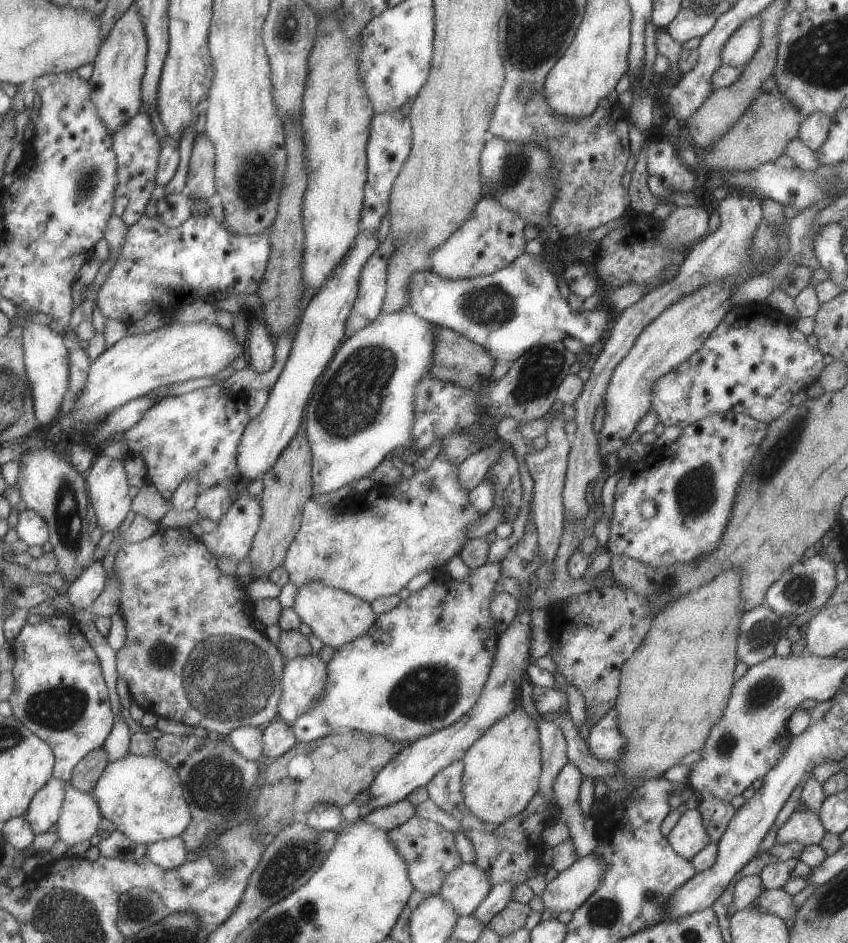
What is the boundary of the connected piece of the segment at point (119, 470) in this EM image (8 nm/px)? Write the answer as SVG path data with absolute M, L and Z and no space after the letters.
M99 451L83 478L97 526L102 532L115 531L125 520L131 504L123 460L107 457Z

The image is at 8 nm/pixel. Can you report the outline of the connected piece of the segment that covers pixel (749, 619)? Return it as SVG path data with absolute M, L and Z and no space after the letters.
M759 604L751 610L741 613L739 617L739 636L735 645L737 659L747 668L759 662L763 662L766 658L774 654L774 646L781 637L782 628L779 627L779 617L773 610L765 604Z

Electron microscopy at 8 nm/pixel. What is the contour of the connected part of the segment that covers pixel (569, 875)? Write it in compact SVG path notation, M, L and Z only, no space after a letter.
M591 853L576 859L569 868L546 882L544 892L540 896L543 908L557 914L573 912L581 906L585 898L589 898L589 894L593 894L603 872L605 862Z

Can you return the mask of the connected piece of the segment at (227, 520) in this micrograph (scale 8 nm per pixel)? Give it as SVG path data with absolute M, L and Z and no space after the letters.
M249 494L235 498L216 524L213 532L203 532L198 538L213 556L231 558L238 563L248 555L261 524L259 500Z

